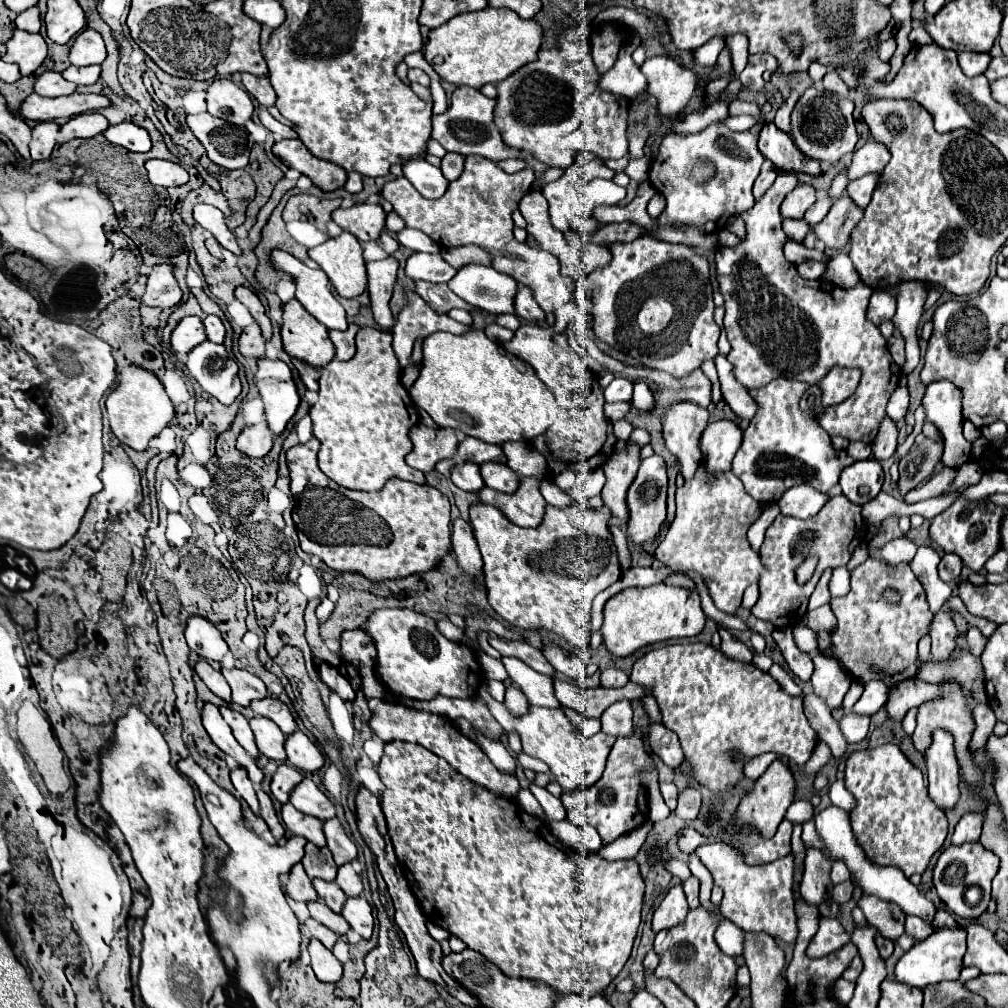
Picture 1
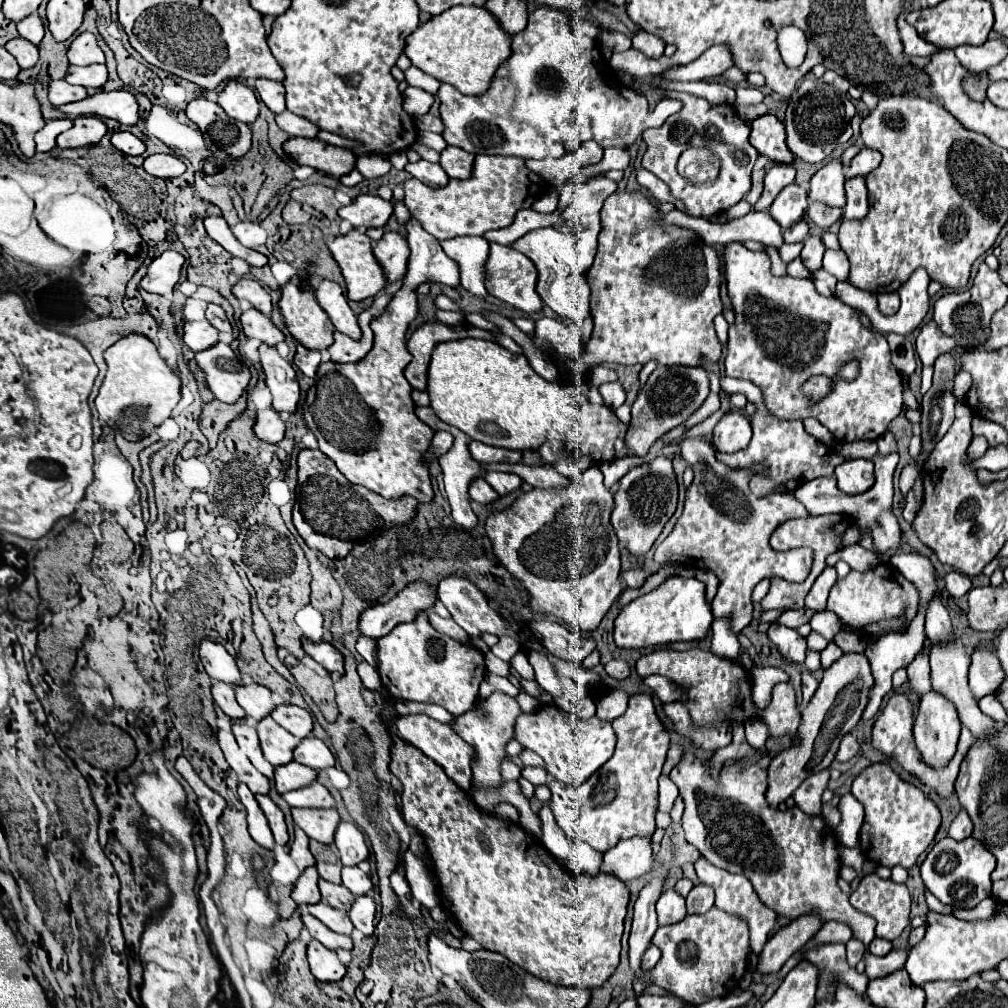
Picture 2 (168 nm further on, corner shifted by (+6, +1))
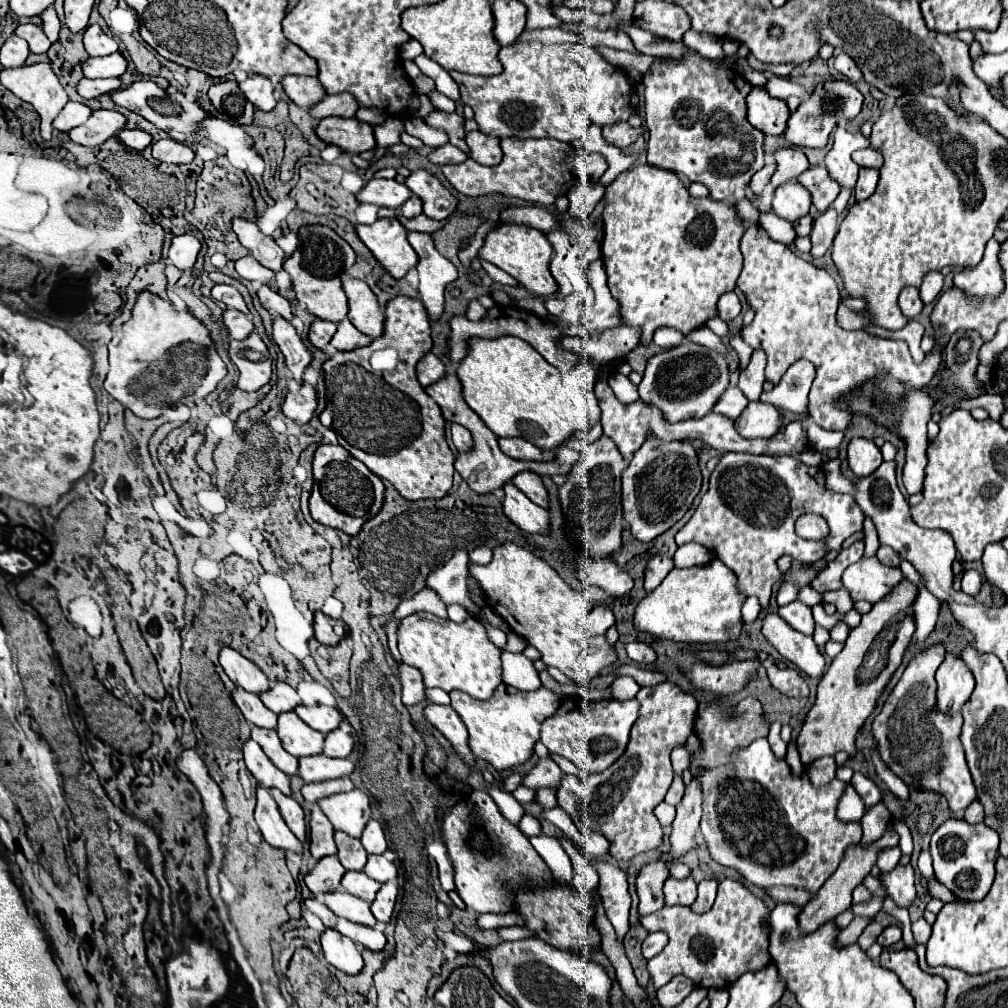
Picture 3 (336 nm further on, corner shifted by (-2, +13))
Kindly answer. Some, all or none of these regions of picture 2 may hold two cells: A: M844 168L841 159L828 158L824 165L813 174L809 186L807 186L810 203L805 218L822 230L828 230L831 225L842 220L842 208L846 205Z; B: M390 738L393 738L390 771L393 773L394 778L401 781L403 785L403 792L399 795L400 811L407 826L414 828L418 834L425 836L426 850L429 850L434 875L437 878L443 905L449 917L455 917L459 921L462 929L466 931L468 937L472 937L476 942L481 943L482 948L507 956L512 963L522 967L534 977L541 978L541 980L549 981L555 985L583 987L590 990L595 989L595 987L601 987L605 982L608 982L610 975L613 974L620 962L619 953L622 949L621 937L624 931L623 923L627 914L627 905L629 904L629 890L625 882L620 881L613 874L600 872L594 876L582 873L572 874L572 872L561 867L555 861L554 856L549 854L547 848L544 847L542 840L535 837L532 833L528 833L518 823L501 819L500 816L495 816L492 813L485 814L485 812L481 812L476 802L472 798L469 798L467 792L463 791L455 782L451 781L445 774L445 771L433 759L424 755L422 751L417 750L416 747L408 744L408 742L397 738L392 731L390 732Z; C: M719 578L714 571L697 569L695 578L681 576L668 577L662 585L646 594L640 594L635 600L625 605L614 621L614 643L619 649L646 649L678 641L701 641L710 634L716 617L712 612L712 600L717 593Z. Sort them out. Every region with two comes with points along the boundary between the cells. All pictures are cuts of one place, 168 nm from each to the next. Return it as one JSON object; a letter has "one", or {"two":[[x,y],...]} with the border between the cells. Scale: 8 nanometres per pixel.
{"A":{"two":[[810,202],[812,200],[820,200],[841,208]]},"B":"one","C":{"two":[[695,578],[705,585],[704,594],[706,600],[711,605]]}}

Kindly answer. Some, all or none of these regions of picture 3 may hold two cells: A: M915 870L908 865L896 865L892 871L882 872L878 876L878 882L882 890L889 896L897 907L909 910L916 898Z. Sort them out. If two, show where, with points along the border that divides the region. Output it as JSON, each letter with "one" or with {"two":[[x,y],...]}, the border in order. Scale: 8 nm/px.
{"A":"one"}

